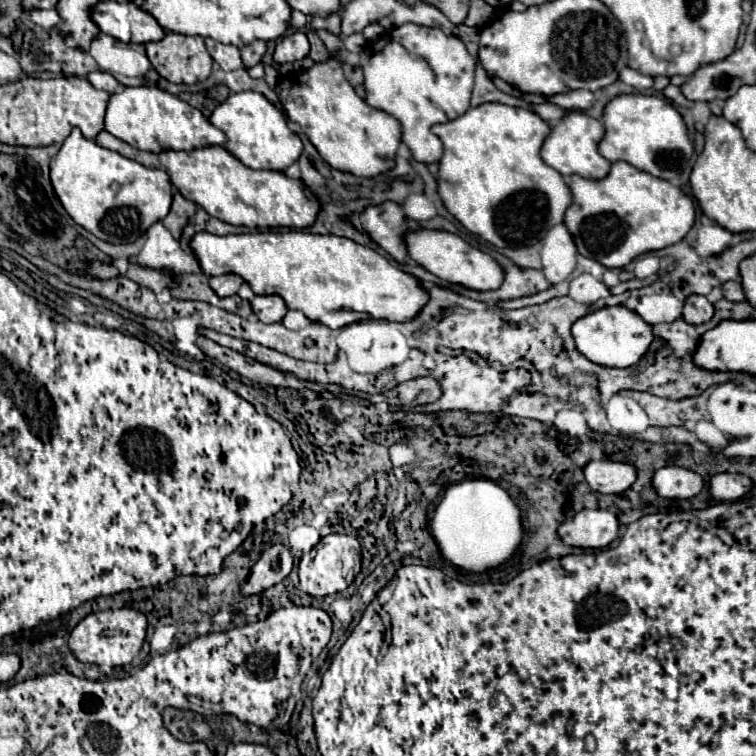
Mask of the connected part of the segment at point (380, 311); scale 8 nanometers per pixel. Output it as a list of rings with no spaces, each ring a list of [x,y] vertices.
[[[290,230],[216,236],[198,232],[190,240],[190,248],[206,276],[232,272],[250,284],[254,294],[278,294],[288,310],[300,310],[306,318],[332,330],[364,318],[406,322],[428,302],[426,290],[414,276],[388,264],[388,260],[372,248],[332,234],[320,236]]]

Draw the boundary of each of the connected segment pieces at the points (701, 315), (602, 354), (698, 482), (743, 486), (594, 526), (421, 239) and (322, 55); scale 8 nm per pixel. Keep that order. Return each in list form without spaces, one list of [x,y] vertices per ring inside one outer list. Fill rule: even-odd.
[[[688,296],[682,318],[688,324],[704,324],[714,316],[714,306],[704,296]]]
[[[606,306],[596,310],[584,318],[580,318],[572,326],[572,336],[576,340],[576,348],[594,364],[608,368],[630,368],[640,362],[640,358],[648,352],[654,332],[648,322],[644,322],[634,310],[626,306]]]
[[[666,466],[656,470],[652,486],[662,498],[692,498],[704,488],[704,480],[698,472],[682,466]]]
[[[716,474],[710,480],[710,494],[716,500],[740,500],[752,486],[752,480],[744,474]]]
[[[580,510],[572,520],[560,524],[564,544],[576,548],[604,548],[618,538],[618,518],[608,510]]]
[[[416,230],[406,236],[406,246],[408,246],[408,256],[412,260],[416,260],[420,266],[424,266],[428,272],[442,278],[444,282],[460,284],[464,288],[478,290],[478,292],[498,290],[504,284],[506,272],[502,264],[498,264],[490,254],[470,246],[456,234],[442,232],[442,230]]]
[[[308,30],[308,40],[310,40],[310,58],[314,62],[324,62],[330,58],[328,48],[324,46],[324,42],[318,38],[318,34],[314,30]]]

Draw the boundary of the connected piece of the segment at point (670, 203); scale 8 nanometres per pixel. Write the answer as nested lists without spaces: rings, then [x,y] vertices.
[[[614,162],[608,176],[602,180],[572,176],[570,188],[574,200],[566,210],[564,224],[578,252],[586,258],[594,258],[606,268],[622,268],[642,254],[672,246],[694,226],[694,202],[682,188],[638,170],[628,162]]]

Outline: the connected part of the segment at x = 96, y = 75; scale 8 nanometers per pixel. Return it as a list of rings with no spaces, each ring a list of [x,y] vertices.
[[[90,72],[88,76],[88,82],[94,86],[94,88],[100,88],[100,90],[106,90],[106,92],[116,92],[118,88],[120,88],[120,84],[114,80],[114,76],[112,74],[108,74],[108,72]]]

